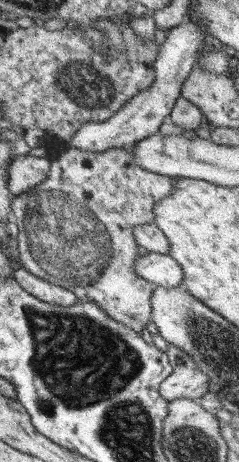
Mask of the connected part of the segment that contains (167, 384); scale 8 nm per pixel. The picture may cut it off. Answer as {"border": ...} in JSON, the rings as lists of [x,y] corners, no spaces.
{"border":[[[167,344],[166,356],[172,367],[171,373],[159,384],[159,395],[166,401],[173,399],[187,398],[190,400],[199,400],[199,398],[208,391],[208,377],[196,365],[195,362],[181,348]]]}

